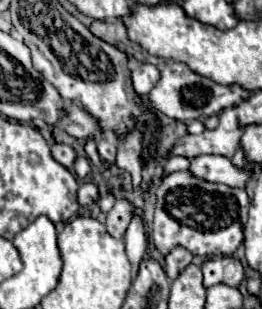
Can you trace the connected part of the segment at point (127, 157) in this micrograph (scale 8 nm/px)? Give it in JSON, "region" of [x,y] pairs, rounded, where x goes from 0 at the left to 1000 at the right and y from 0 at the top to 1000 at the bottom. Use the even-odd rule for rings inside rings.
{"region":[[[511,417],[450,463],[450,508],[443,534],[500,566],[508,608],[534,605],[542,592],[534,489],[542,489],[542,430]]]}

